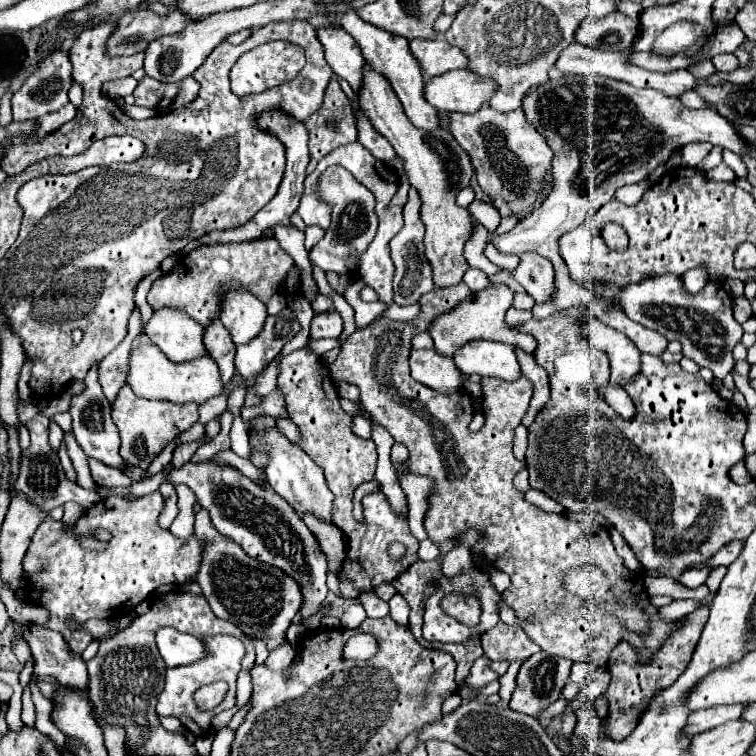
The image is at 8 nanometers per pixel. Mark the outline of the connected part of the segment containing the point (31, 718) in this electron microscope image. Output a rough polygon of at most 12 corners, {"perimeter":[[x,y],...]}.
{"perimeter":[[30,688],[22,695],[21,720],[35,727],[35,706]]}

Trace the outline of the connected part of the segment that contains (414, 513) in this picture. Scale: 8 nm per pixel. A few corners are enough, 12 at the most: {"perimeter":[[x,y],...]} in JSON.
{"perimeter":[[404,470],[400,486],[410,504],[410,532],[428,535],[424,516],[433,491],[427,476]]}

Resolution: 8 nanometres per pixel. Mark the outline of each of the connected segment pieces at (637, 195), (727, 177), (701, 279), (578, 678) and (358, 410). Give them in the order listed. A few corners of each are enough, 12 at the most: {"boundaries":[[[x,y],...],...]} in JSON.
{"boundaries":[[[649,182],[619,188],[615,196],[625,205],[638,203]],[[724,162],[708,170],[708,178],[734,182],[736,174]],[[704,266],[688,270],[682,276],[690,292],[706,286],[708,272]],[[575,662],[573,682],[584,684],[588,675],[596,671],[591,662]],[[340,398],[340,406],[348,416],[362,416],[360,402]]]}

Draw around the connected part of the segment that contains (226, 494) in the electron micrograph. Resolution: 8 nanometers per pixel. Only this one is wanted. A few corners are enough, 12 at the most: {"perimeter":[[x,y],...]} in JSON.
{"perimeter":[[212,460],[186,484],[220,534],[300,584],[302,620],[328,594],[326,556],[284,498]]}

